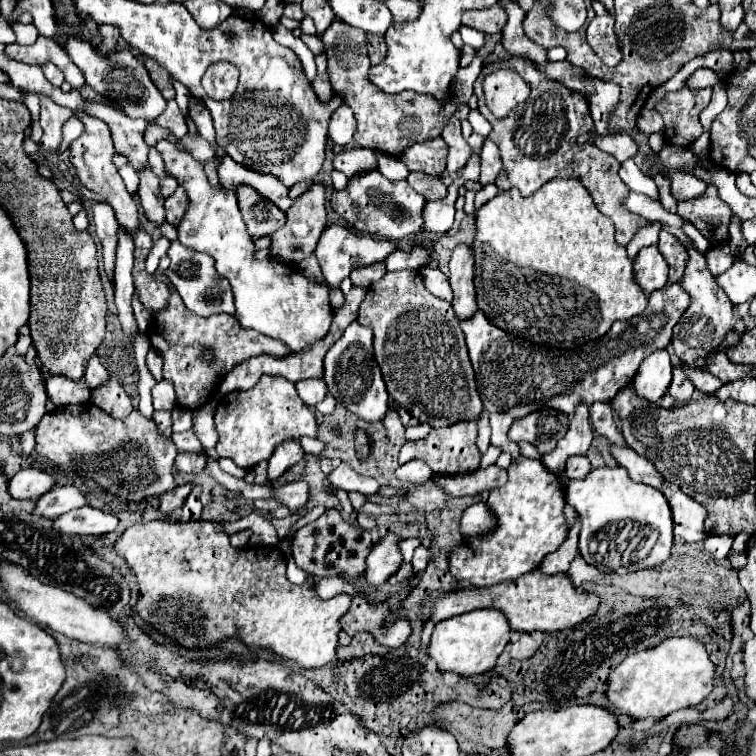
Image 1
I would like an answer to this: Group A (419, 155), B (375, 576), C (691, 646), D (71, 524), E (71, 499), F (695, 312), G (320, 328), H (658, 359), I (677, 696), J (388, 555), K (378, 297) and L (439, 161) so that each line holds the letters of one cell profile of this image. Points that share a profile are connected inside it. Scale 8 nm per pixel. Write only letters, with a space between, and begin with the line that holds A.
A L
B J
C I
D
E
F
G
H
K

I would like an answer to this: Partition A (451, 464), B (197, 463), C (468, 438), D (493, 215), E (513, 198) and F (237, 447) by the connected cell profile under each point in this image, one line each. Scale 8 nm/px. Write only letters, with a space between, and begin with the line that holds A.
A C
B
D E
F

